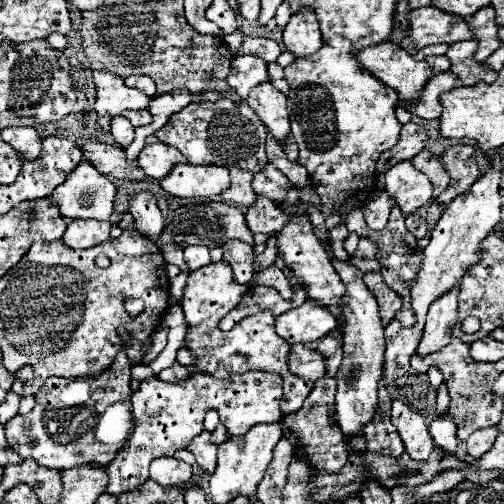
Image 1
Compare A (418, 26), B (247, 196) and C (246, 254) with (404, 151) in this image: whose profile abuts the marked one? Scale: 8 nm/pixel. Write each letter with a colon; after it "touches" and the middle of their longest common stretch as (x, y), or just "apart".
A: apart
B: apart
C: apart

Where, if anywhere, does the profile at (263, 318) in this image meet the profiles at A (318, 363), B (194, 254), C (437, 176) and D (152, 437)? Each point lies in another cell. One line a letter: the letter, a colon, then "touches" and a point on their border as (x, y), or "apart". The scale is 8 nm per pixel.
A: touches (291, 371)
B: touches (200, 267)
C: apart
D: touches (250, 371)

